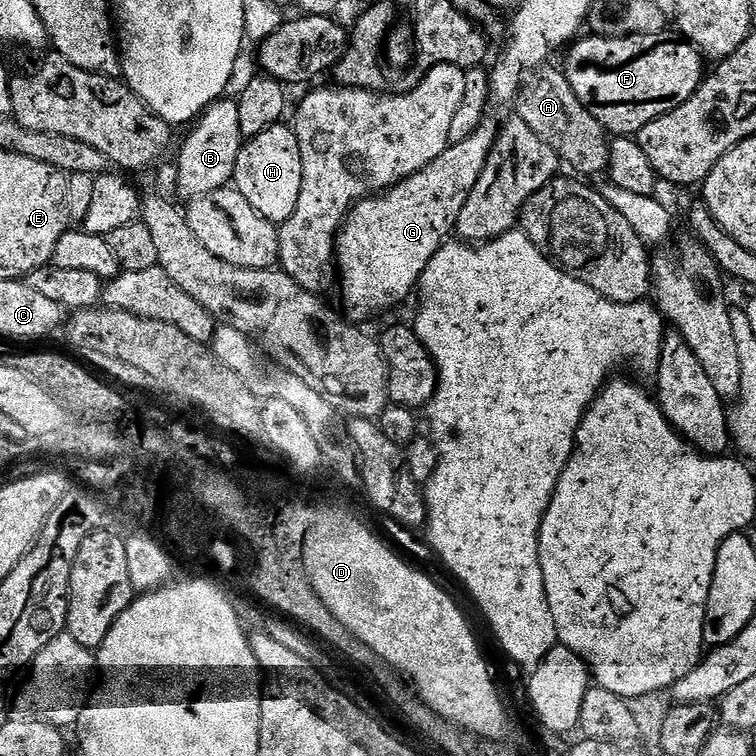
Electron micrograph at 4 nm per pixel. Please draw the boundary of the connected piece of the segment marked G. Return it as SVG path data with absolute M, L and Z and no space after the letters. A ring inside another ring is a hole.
M491 118L485 119L471 134L462 138L462 142L449 144L445 152L434 158L434 162L430 162L413 176L406 177L386 192L370 196L367 200L356 201L355 205L348 209L344 224L336 233L334 268L338 273L338 288L340 284L340 296L344 299L349 321L364 322L360 320L366 319L367 316L376 316L379 312L402 303L411 292L413 295L430 258L453 235L458 214L462 214L462 206L466 206L466 198L470 190L474 190L490 158L500 129L499 123L495 124Z

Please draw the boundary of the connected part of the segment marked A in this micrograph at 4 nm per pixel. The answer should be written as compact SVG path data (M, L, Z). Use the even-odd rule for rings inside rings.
M545 66L536 69L534 75L521 87L514 105L515 115L560 160L561 165L573 168L581 177L607 173L609 137L602 125L590 114L588 108L578 102L574 90L559 67Z

